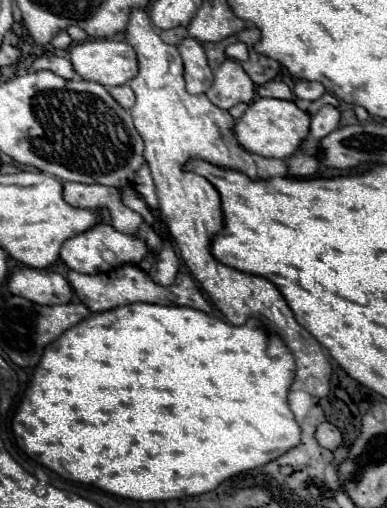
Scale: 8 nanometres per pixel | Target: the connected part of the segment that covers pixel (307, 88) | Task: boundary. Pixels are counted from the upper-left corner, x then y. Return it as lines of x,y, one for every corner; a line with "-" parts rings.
296,81
296,87
294,87
294,95
300,99
308,99
308,101
316,101
324,93
326,89
318,81

